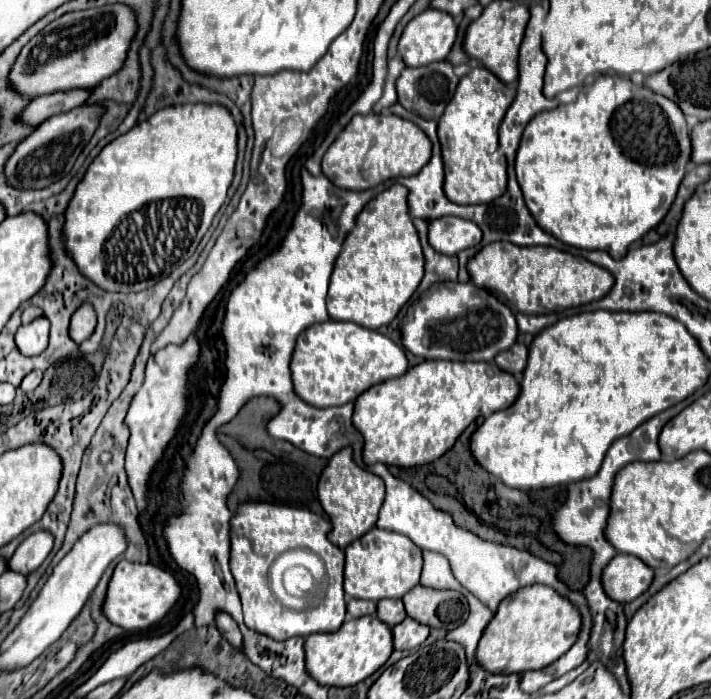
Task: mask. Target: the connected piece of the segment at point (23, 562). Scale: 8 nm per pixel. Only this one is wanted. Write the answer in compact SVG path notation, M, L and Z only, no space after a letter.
M38 530L38 532L30 534L18 546L14 556L10 558L10 570L30 574L32 570L36 570L46 560L46 556L52 552L52 546L54 546L52 532Z

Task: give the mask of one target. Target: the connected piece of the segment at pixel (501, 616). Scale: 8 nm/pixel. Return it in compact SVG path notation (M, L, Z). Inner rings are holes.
M546 584L524 586L512 596L506 596L496 610L492 624L488 624L476 658L484 668L496 674L512 674L526 670L540 670L556 662L578 640L582 628L580 610L562 594Z

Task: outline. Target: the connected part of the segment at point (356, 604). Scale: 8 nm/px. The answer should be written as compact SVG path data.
M350 600L348 602L348 612L354 618L368 616L368 614L376 614L376 602L372 602L372 600Z

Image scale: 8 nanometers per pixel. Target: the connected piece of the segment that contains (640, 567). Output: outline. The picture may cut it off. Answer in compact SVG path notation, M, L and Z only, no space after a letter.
M618 554L604 570L604 588L616 602L632 602L654 582L654 570L632 554Z

